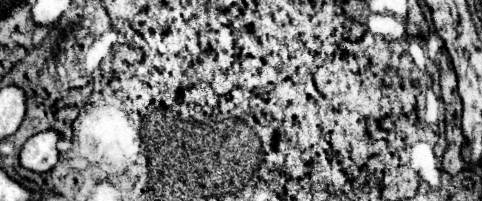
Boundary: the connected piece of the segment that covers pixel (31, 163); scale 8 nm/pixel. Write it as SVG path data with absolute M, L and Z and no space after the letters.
M44 130L34 134L20 152L20 164L34 172L48 172L58 162L60 134L56 130Z

